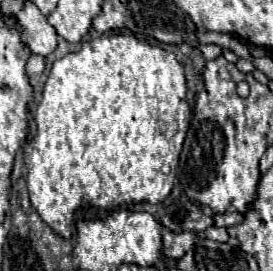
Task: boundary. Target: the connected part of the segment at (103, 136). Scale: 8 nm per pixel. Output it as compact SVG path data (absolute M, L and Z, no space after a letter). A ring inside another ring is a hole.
M132 33L100 35L96 39L86 41L78 53L70 53L70 55L54 61L52 71L48 75L48 81L44 85L42 101L38 103L36 117L34 117L36 135L28 141L28 145L24 149L24 161L26 161L26 169L28 169L26 183L28 183L28 191L30 191L30 203L40 213L40 217L44 219L46 225L50 225L58 235L68 239L72 235L70 227L74 221L74 213L80 207L98 207L104 211L114 211L122 205L142 203L142 201L160 203L168 197L168 193L172 191L172 181L176 177L176 169L178 169L178 155L182 151L186 129L188 129L190 117L192 117L192 109L190 109L188 99L186 99L186 77L184 77L184 73L186 73L186 69L176 59L174 53L168 53L158 45L150 45L146 41L140 41Z

